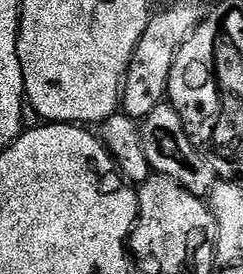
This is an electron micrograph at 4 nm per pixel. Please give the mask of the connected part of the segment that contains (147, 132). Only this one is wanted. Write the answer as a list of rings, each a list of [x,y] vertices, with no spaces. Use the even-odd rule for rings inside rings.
[[[162,104],[154,108],[140,123],[140,128],[141,147],[147,156],[150,171],[162,178],[175,180],[197,198],[208,199],[215,185],[215,175],[210,159],[197,150],[195,144],[191,144],[181,118],[174,112],[172,106]]]

